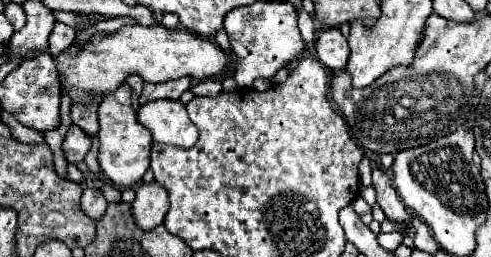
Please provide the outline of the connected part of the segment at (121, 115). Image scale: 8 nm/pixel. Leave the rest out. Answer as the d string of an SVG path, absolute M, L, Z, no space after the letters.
M121 84L115 92L107 94L99 104L99 164L101 170L115 186L131 188L135 186L145 170L149 168L149 150L151 150L151 134L147 128L137 124L135 110L131 106L131 88Z

